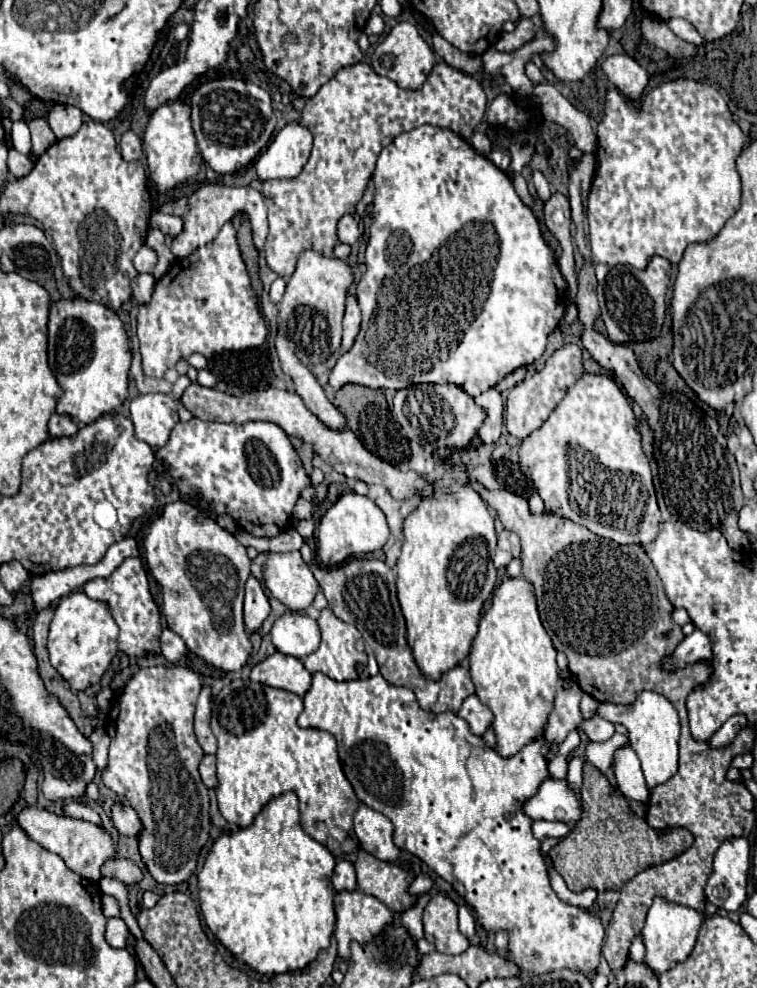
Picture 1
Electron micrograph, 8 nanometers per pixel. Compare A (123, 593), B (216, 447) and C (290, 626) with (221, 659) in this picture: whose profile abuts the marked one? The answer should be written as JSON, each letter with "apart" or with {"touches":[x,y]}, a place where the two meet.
{"A":{"touches":[161,614]},"B":{"touches":[203,509]},"C":"apart"}

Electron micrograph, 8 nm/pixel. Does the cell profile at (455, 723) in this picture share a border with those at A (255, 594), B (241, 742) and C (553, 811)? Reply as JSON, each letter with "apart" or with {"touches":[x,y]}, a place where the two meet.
{"A":"apart","B":{"touches":[337,748]},"C":{"touches":[530,797]}}

